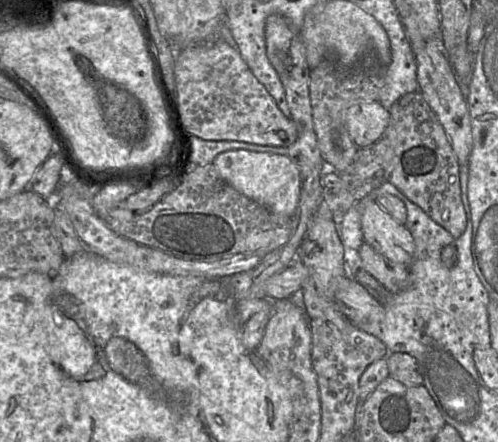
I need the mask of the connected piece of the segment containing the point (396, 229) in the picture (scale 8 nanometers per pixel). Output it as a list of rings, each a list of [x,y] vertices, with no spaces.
[[[365,198],[361,224],[364,241],[387,259],[410,266],[415,254],[415,243],[405,224],[398,223],[377,202]]]

